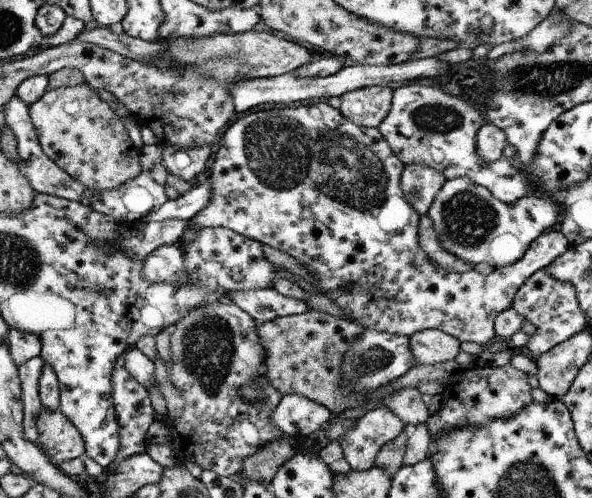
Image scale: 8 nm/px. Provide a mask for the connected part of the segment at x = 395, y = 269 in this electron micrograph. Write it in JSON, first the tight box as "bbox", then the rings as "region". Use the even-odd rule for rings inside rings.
{"bbox":[192,101,570,346],"region":[[[325,101],[303,103],[298,106],[285,106],[280,109],[270,109],[270,111],[248,112],[240,116],[238,121],[234,121],[233,127],[227,130],[225,137],[222,137],[220,149],[214,154],[206,171],[210,175],[208,178],[211,179],[213,188],[210,204],[201,213],[198,213],[198,216],[195,216],[192,222],[197,222],[202,228],[223,226],[242,236],[252,238],[255,241],[262,241],[262,244],[287,253],[290,257],[296,259],[298,264],[306,266],[310,275],[314,277],[312,284],[314,288],[318,288],[324,296],[334,301],[344,313],[346,320],[351,320],[364,330],[375,330],[410,338],[426,329],[438,329],[454,337],[460,344],[474,342],[482,346],[488,346],[495,340],[493,327],[495,315],[511,308],[518,289],[533,274],[546,268],[552,261],[563,255],[570,244],[557,228],[553,228],[542,233],[517,263],[496,268],[490,275],[481,275],[473,269],[462,274],[447,271],[445,268],[435,265],[420,246],[420,216],[416,209],[406,201],[404,193],[400,189],[401,174],[404,172],[405,167],[406,165],[394,154],[394,151],[377,128],[364,128],[355,125],[344,118],[338,109],[330,107]],[[392,173],[394,173],[394,193],[388,193],[388,181],[390,181]]]}

